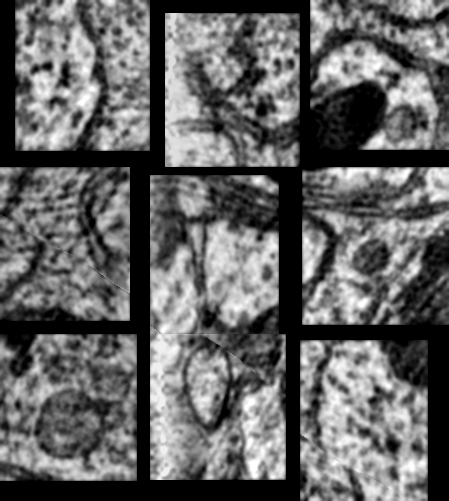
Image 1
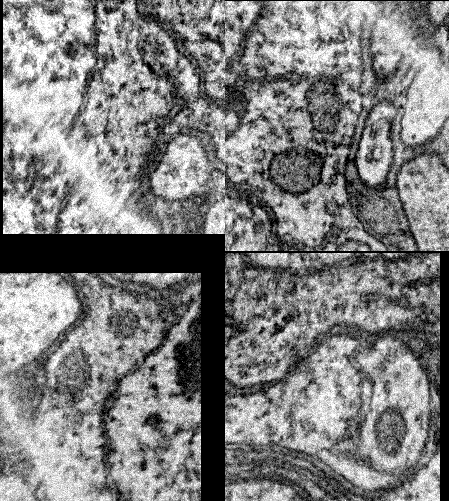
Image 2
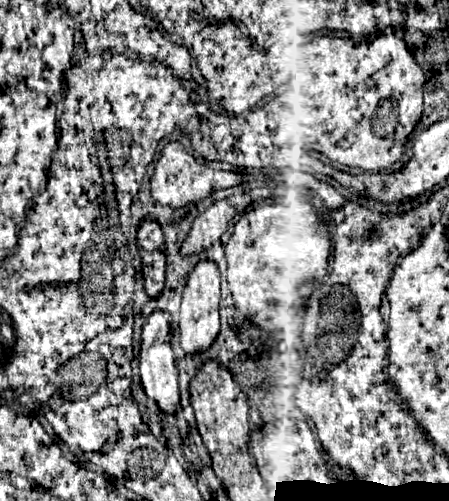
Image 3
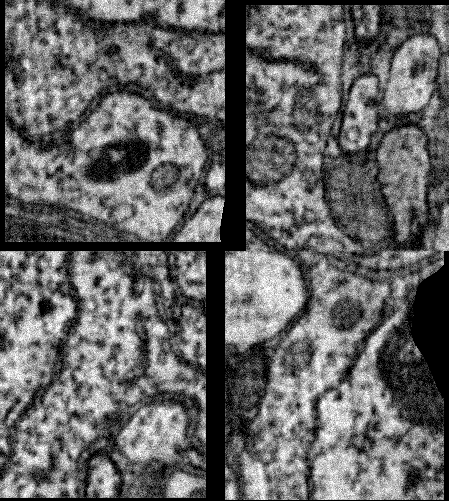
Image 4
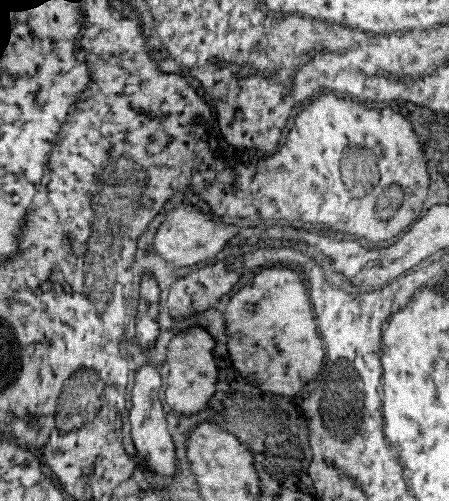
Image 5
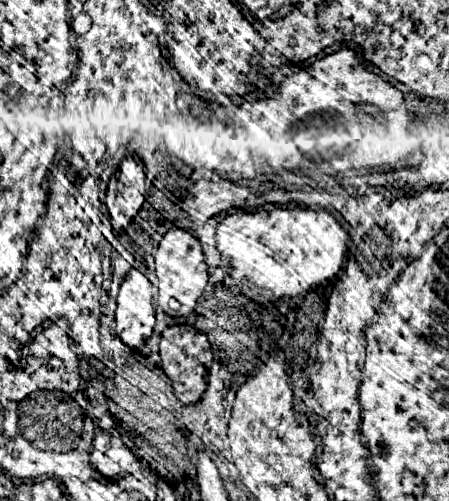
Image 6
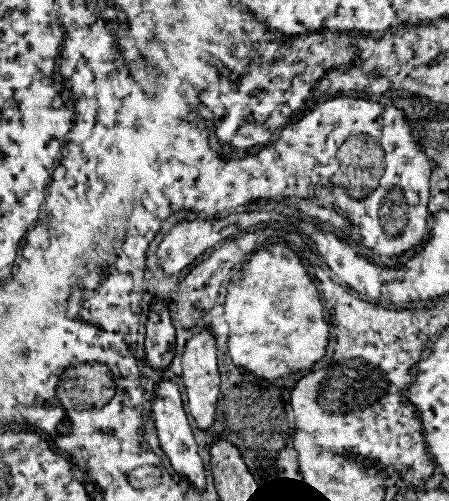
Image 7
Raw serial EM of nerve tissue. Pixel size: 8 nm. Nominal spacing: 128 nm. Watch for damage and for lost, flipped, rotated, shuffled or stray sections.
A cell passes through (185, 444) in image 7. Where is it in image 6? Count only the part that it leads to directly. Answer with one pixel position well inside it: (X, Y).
(135, 324)

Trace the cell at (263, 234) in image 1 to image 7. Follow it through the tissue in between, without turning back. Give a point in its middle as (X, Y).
(275, 327)

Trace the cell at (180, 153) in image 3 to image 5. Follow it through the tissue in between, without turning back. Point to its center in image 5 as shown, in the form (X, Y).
(185, 238)

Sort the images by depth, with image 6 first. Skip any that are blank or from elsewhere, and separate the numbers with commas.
6, 1, 4, 2, 3, 5, 7

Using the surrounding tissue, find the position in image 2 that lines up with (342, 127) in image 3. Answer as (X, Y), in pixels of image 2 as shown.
(335, 443)

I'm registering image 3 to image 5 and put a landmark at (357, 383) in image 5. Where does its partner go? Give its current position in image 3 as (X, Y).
(364, 311)

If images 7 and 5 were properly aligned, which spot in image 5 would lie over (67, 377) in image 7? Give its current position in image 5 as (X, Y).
(69, 376)

